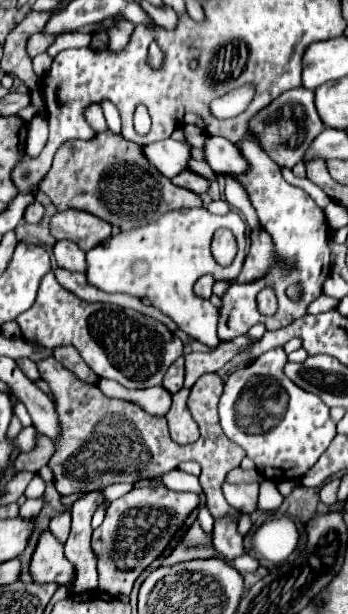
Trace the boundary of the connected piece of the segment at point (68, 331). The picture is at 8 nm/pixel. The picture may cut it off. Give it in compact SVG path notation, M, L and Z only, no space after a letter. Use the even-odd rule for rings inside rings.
M52 272L42 278L34 306L18 316L16 322L28 340L36 340L46 348L72 344L98 378L116 380L126 388L160 386L164 372L184 354L184 342L162 322L132 308L80 300L60 286Z

